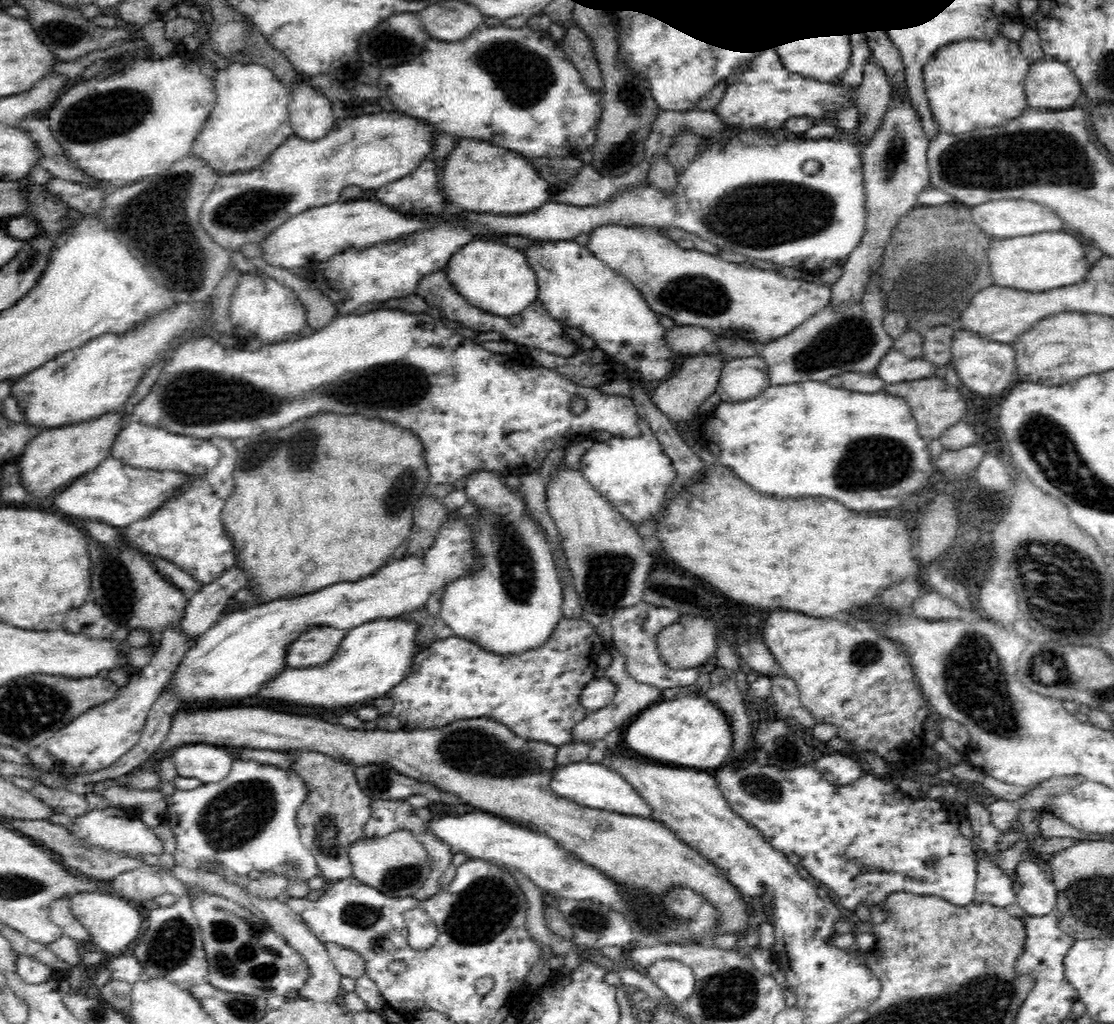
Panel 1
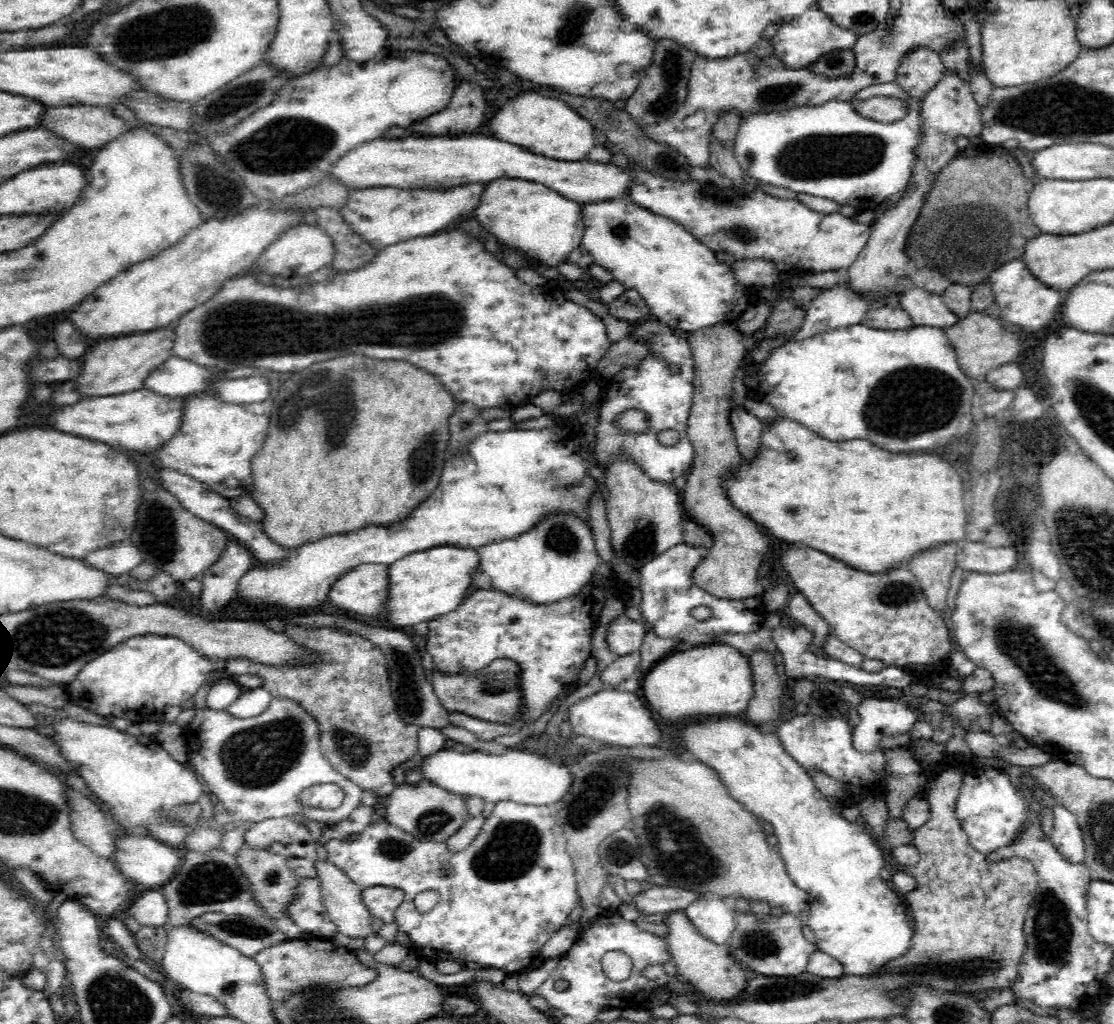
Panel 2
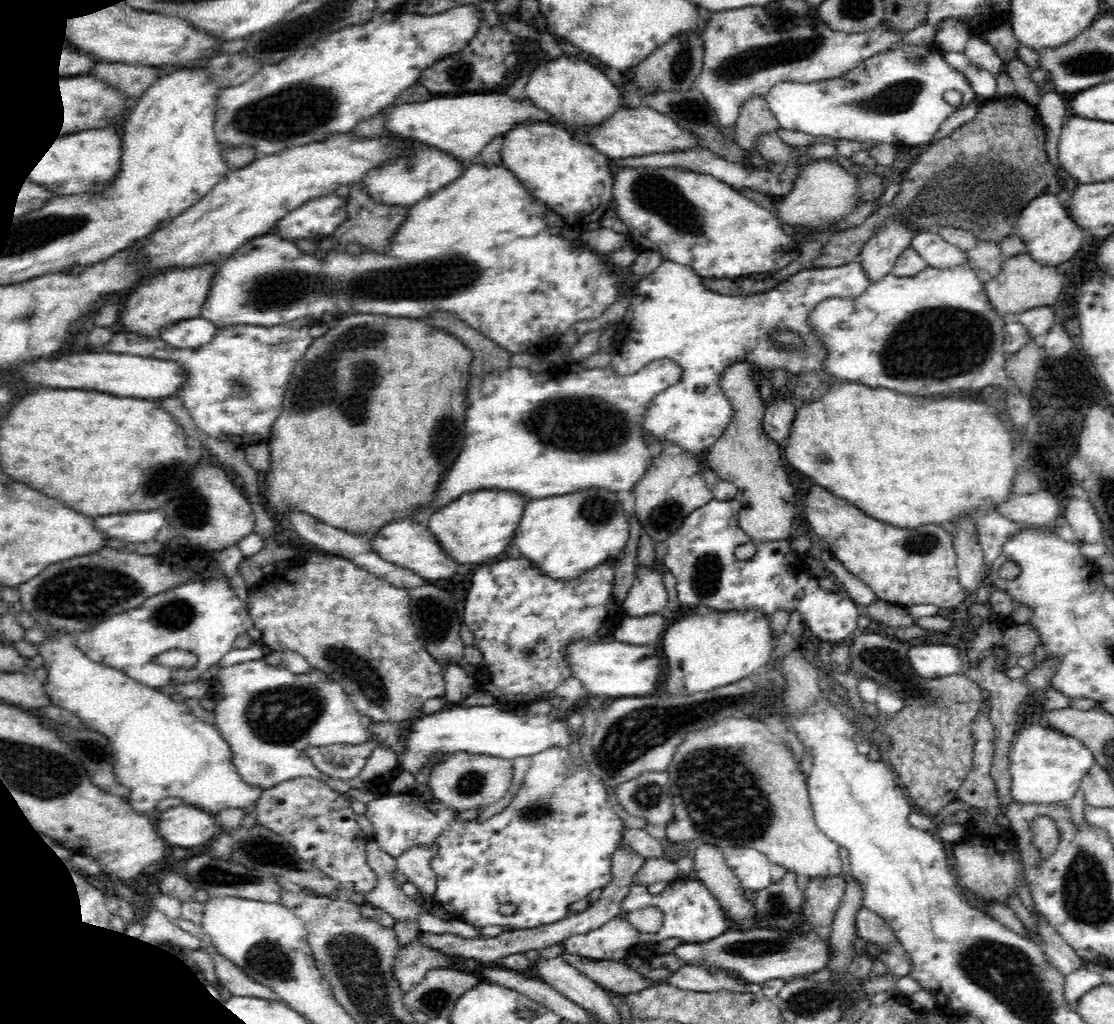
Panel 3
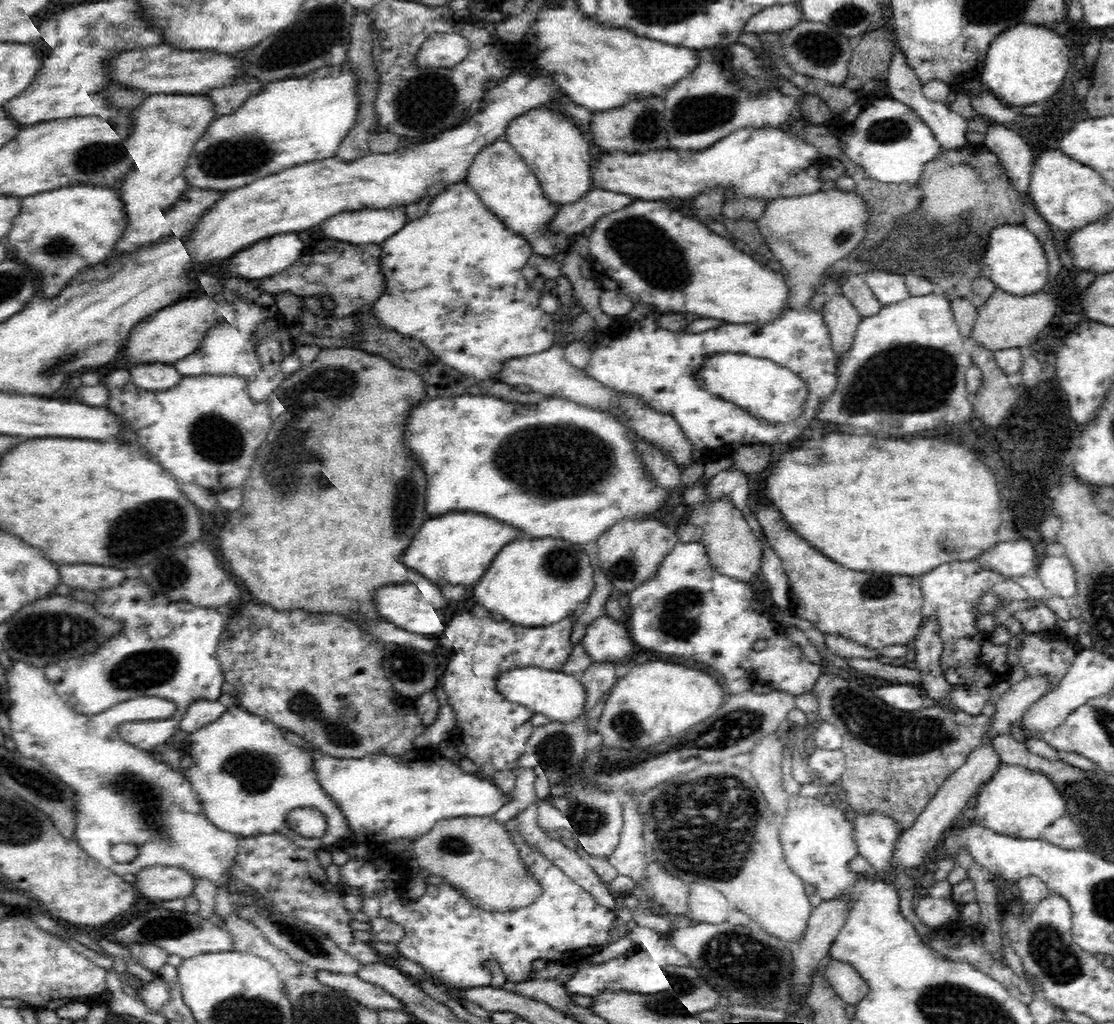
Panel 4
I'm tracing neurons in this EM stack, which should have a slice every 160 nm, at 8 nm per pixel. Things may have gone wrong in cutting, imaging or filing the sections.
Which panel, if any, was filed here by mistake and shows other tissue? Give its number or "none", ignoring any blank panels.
none

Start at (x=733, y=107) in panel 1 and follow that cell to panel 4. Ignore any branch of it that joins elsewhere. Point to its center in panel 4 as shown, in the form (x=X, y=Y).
(x=778, y=18)

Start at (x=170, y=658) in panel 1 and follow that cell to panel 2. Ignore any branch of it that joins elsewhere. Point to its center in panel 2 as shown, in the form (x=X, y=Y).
(x=146, y=673)

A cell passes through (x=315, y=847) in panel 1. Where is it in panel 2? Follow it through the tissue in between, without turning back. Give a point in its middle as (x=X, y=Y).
(x=363, y=738)

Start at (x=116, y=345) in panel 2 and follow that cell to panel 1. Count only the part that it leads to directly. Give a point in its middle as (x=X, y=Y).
(x=53, y=460)

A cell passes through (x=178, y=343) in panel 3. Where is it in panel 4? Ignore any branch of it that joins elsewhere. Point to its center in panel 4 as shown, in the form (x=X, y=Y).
(x=155, y=378)

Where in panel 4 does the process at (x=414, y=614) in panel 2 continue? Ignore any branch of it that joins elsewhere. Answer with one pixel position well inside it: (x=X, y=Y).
(x=458, y=550)

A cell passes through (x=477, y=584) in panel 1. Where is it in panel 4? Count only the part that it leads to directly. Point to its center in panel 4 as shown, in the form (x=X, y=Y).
(x=533, y=581)

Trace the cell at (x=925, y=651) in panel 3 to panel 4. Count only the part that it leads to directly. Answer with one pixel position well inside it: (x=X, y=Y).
(x=905, y=698)

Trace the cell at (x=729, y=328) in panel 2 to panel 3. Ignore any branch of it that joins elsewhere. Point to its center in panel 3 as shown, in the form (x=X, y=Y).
(x=745, y=456)

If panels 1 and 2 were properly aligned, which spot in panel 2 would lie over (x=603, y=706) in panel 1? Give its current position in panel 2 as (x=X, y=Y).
(x=637, y=644)

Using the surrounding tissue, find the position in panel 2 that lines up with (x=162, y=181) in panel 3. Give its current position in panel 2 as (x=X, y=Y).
(x=137, y=223)

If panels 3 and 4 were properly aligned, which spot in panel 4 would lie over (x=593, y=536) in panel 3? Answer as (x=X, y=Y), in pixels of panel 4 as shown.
(x=556, y=574)

